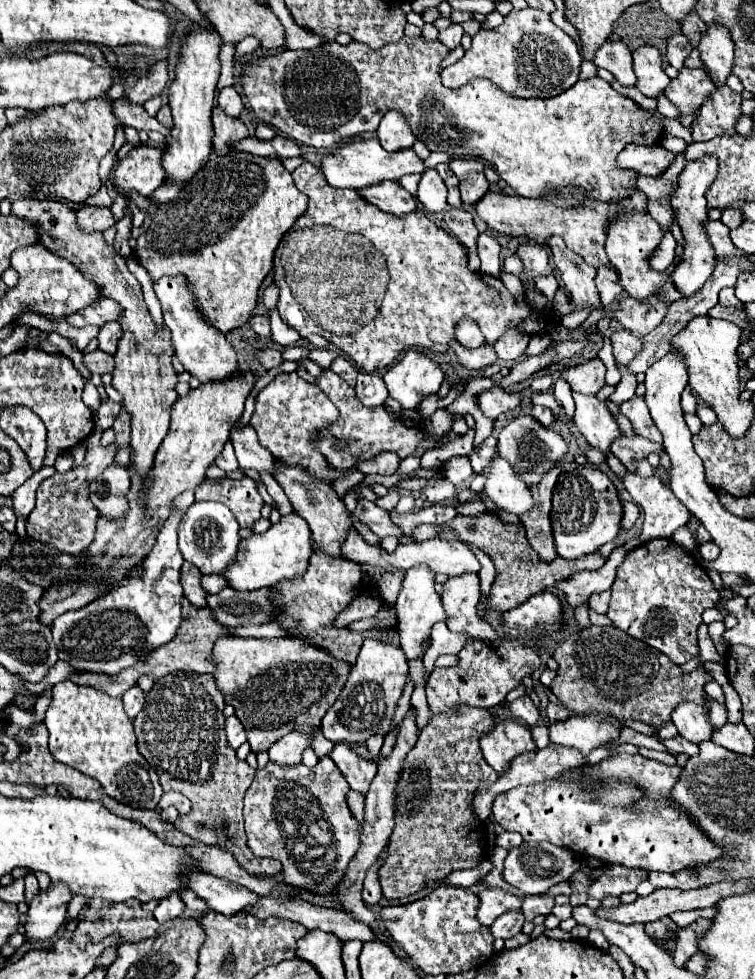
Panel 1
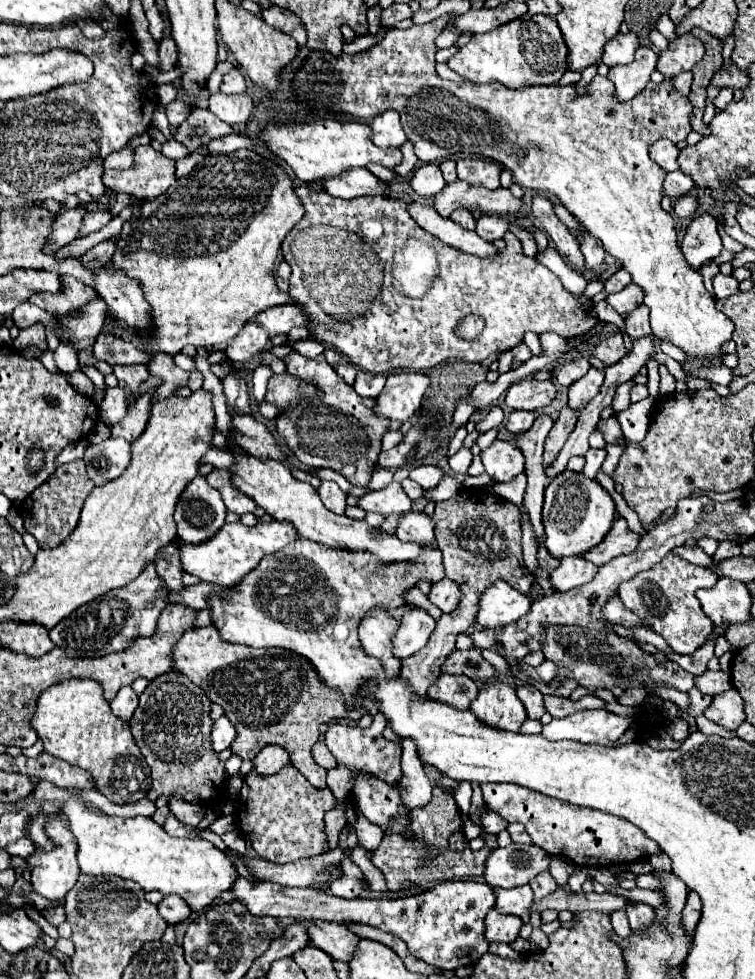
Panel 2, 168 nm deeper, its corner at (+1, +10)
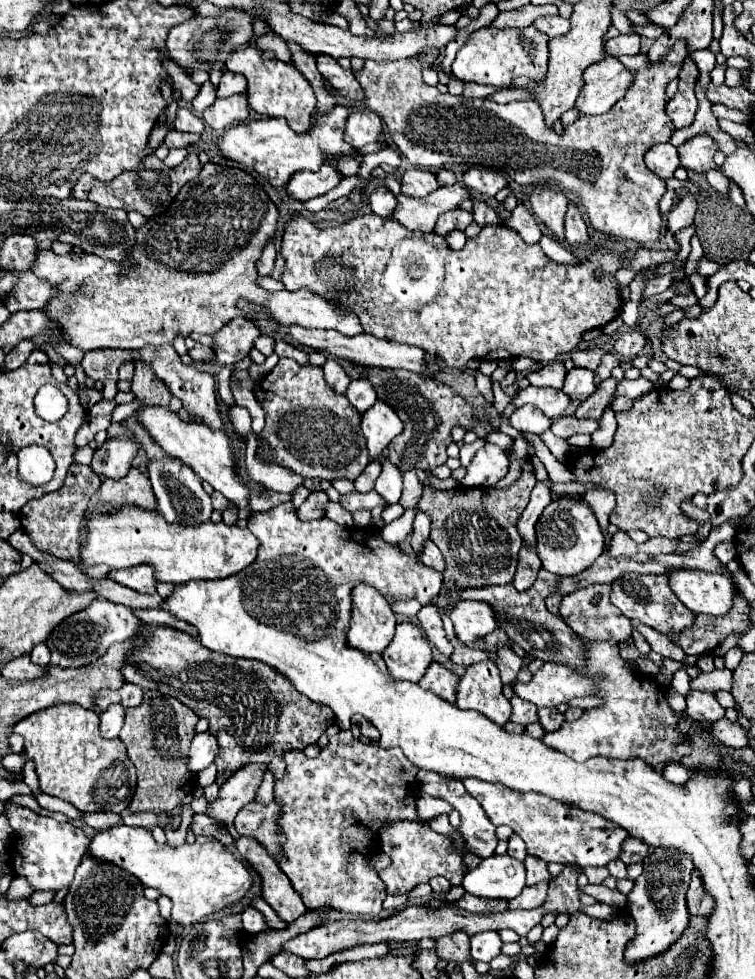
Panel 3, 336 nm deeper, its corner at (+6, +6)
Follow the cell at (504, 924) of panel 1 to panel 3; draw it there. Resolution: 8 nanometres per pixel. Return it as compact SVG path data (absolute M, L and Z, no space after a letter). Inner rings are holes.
M496 931L476 933L470 937L470 943L472 943L472 957L476 961L492 961L504 945Z

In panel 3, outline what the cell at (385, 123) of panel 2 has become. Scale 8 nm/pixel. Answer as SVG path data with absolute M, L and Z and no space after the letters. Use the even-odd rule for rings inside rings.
M354 111L348 117L348 127L344 131L344 139L352 143L352 147L360 149L368 143L374 143L384 135L382 119L372 111Z

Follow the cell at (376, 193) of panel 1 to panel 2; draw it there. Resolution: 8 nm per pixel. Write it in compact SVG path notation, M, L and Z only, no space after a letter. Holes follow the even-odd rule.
M351 167L345 175L335 175L333 179L321 179L321 189L325 189L333 197L341 199L355 199L365 195L383 195L387 185L379 181L373 173L365 167Z

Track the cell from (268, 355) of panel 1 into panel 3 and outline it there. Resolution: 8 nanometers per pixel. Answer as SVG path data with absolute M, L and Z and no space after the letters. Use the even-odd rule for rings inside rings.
M232 319L232 323L226 323L212 339L214 339L214 363L222 365L234 365L242 361L250 349L254 347L256 337L260 335L260 329L250 323L248 319Z

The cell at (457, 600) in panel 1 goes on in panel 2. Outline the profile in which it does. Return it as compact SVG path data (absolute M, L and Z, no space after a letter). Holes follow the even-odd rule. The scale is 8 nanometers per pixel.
M443 579L441 583L435 583L429 593L429 601L435 607L439 607L441 611L457 609L459 599L461 599L461 591L459 591L457 583L453 583L451 579Z

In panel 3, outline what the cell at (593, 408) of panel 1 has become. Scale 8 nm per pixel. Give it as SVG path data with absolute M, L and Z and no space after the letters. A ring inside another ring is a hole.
M574 367L574 369L568 371L568 379L564 381L564 389L562 391L574 401L584 401L588 395L592 395L596 391L594 377L596 377L594 371Z

